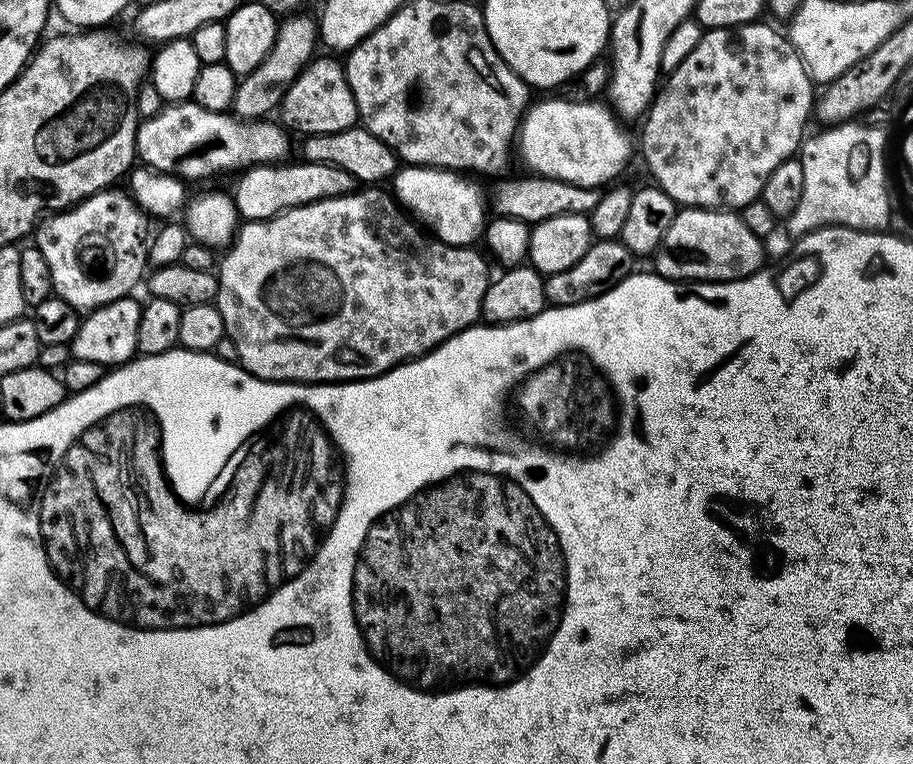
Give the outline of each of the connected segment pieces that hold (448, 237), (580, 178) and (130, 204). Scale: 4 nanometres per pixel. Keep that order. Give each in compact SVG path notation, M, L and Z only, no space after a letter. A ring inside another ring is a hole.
M404 166L395 173L395 180L397 190L404 192L398 196L399 203L405 209L413 208L421 216L419 219L426 225L427 231L437 240L457 246L472 246L477 243L486 223L486 196L485 193L484 196L480 193L478 185L468 181L471 179L467 175L439 168ZM416 180L420 180L417 188Z
M567 98L533 103L525 112L518 133L518 156L537 176L599 189L600 184L612 182L607 180L614 179L623 170L632 152L633 137L631 140L619 123L616 113L604 102L581 103L579 112L572 112L572 100Z
M116 186L106 188L102 192L95 192L78 204L73 204L71 208L45 215L39 221L34 232L35 247L42 250L42 258L46 258L46 266L50 266L53 293L62 297L66 302L70 302L70 306L74 306L81 314L90 313L95 308L101 308L110 302L122 299L123 296L132 296L139 284L141 287L146 276L146 269L149 267L147 247L128 248L126 241L116 240L120 236L120 232L116 228L125 228L126 231L132 232L132 236L136 240L145 239L144 241L147 241L150 236L150 228L148 232L149 217L137 206L127 191L119 192L118 189L119 187ZM64 228L80 229L77 230L76 236L72 236L68 240Z

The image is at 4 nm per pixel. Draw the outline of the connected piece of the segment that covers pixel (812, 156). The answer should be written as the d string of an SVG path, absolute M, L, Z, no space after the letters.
M855 123L838 124L827 130L820 130L817 136L809 135L800 145L798 159L802 162L802 170L806 174L806 182L802 185L802 202L798 202L798 210L787 217L788 232L792 238L799 238L814 232L817 228L839 226L842 228L858 228L865 230L869 225L880 225L885 220L884 194L856 194L850 192L848 180L838 180L838 170L842 174L846 162L846 150L850 148L850 140L860 135Z

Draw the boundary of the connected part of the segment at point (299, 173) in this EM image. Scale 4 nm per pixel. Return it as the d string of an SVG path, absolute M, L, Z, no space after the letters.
M284 162L279 166L266 164L253 166L239 173L234 199L239 219L244 222L269 220L290 208L301 208L303 204L313 204L326 198L346 196L353 191L352 175L333 164L310 164Z

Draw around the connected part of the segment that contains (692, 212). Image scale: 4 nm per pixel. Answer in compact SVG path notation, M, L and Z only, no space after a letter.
M681 207L654 253L654 272L677 282L744 280L765 267L764 244L735 211Z

